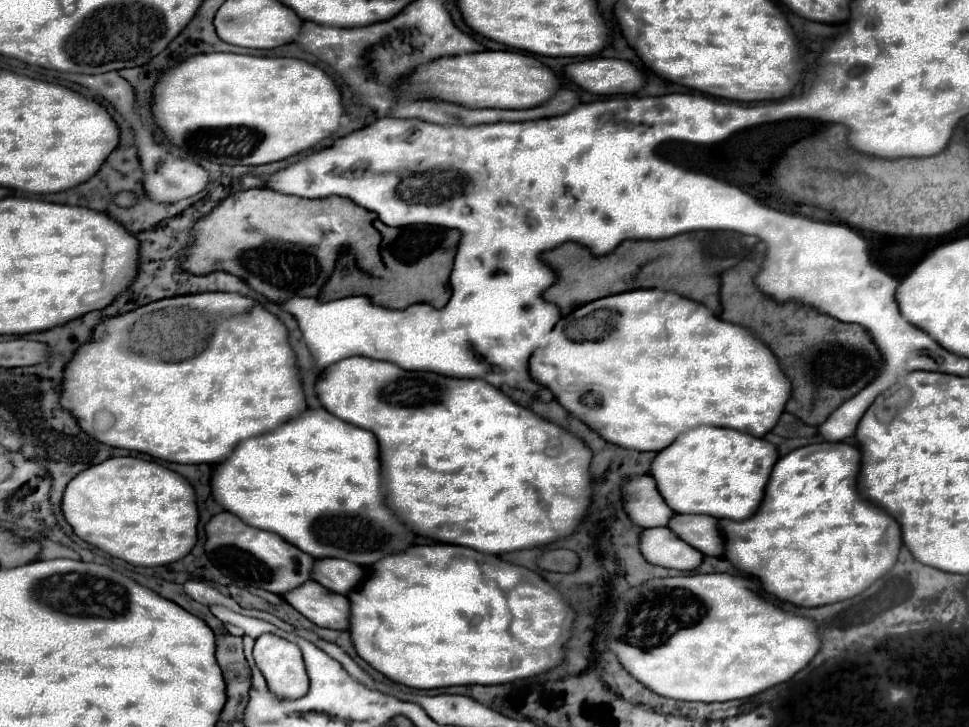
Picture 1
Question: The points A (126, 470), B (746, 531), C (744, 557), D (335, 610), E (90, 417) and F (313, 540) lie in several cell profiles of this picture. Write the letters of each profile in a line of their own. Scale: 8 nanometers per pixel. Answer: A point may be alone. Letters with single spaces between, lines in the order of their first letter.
A
B C
D
E
F

